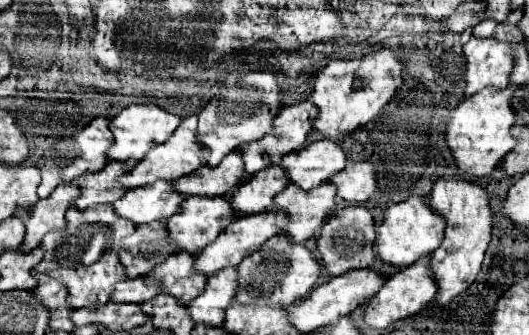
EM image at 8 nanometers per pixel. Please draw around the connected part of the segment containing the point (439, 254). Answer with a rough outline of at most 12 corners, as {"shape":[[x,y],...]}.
{"shape":[[446,175],[430,207],[448,223],[432,253],[446,309],[476,281],[492,233],[490,195]]}

